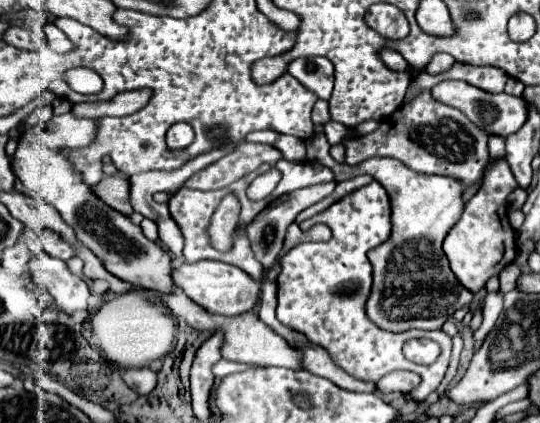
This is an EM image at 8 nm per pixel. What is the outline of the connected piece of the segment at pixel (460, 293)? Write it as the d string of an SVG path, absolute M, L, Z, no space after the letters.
M315 133L305 141L307 161L317 161L335 173L337 181L357 177L361 173L377 179L391 199L391 223L393 231L385 243L369 251L373 265L373 289L367 301L369 319L387 331L407 329L441 329L441 325L461 307L473 301L473 293L467 291L453 271L441 249L447 231L461 219L465 187L459 179L441 175L423 175L403 167L397 159L367 159L355 167L341 165L329 155L329 143L325 133Z

